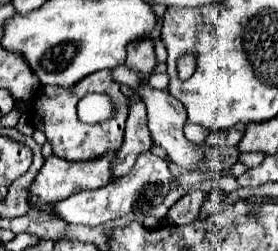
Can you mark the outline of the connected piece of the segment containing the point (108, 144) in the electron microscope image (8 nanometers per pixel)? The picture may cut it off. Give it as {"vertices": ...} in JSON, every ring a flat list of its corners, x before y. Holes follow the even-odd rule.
{"vertices":[[99,70,95,76,83,78,79,84,75,84,71,90,63,90,57,86,41,86,37,92,37,98,33,98,33,114,31,122,35,124,35,130,43,130,47,136,47,142,53,148,53,156,69,160,69,162,87,162,95,160,107,152,115,152,121,142,123,142,123,130,125,130,125,120,127,120,127,98,119,90,119,84,111,80,111,70],[87,92,105,92,113,98,115,106,119,106,119,112,115,118,103,122,103,124,83,124,77,118,77,102,87,94]]}

